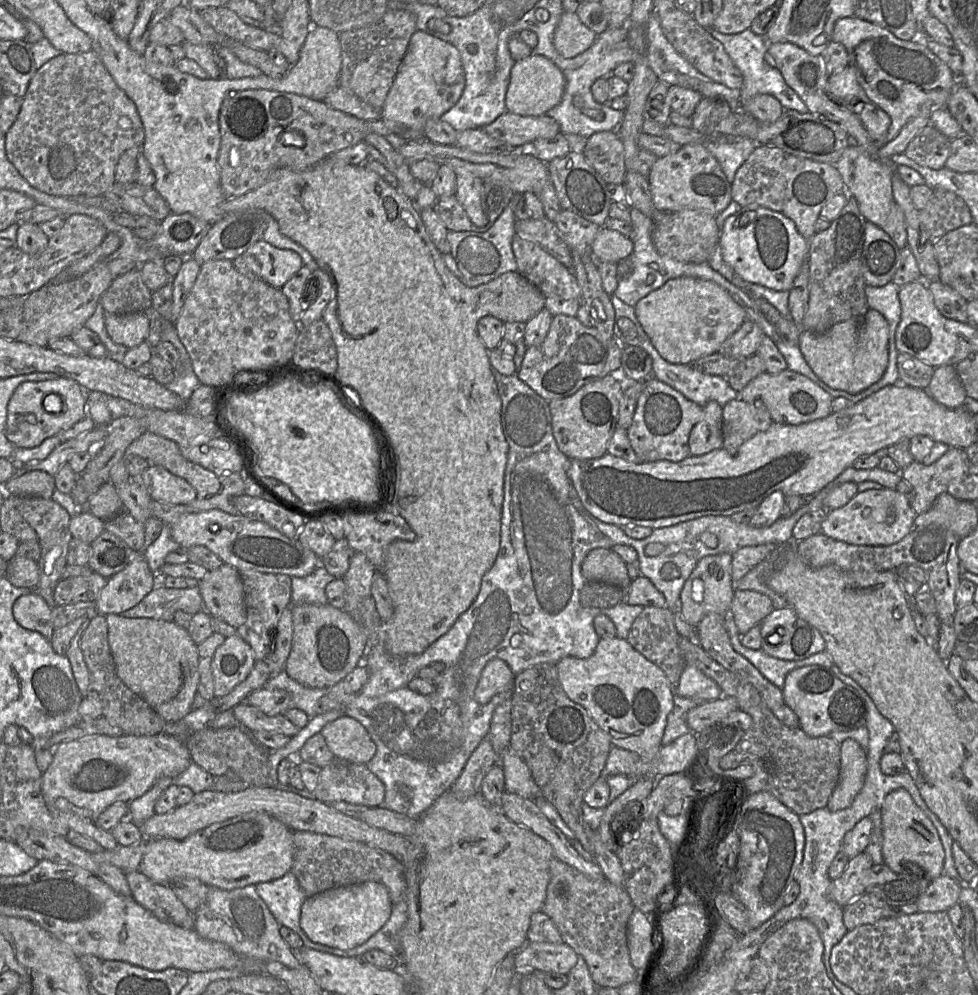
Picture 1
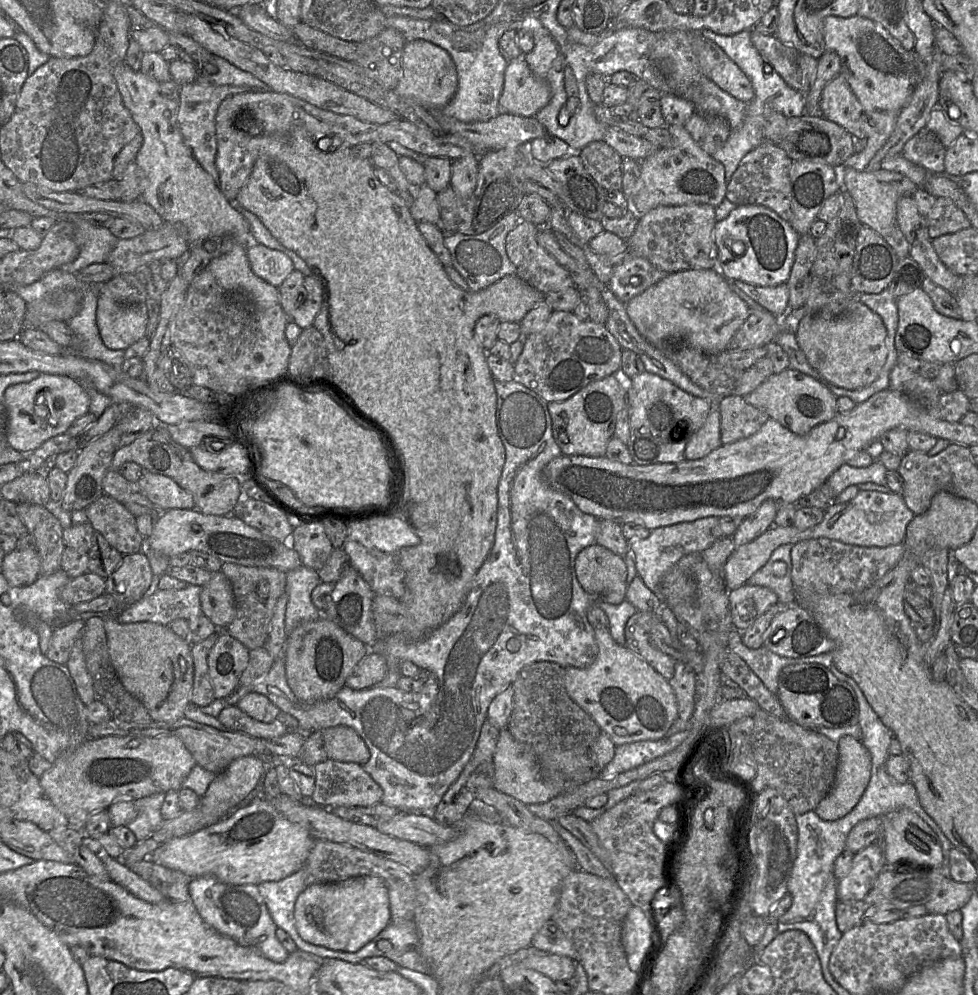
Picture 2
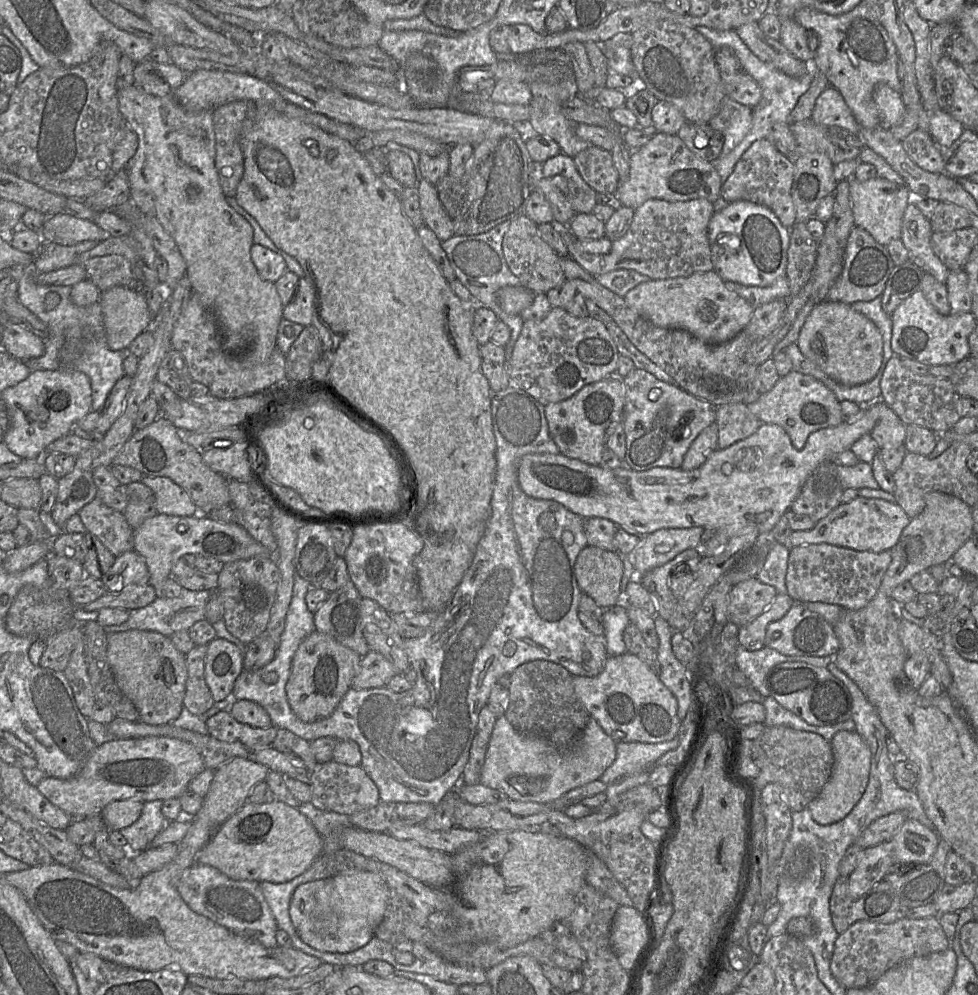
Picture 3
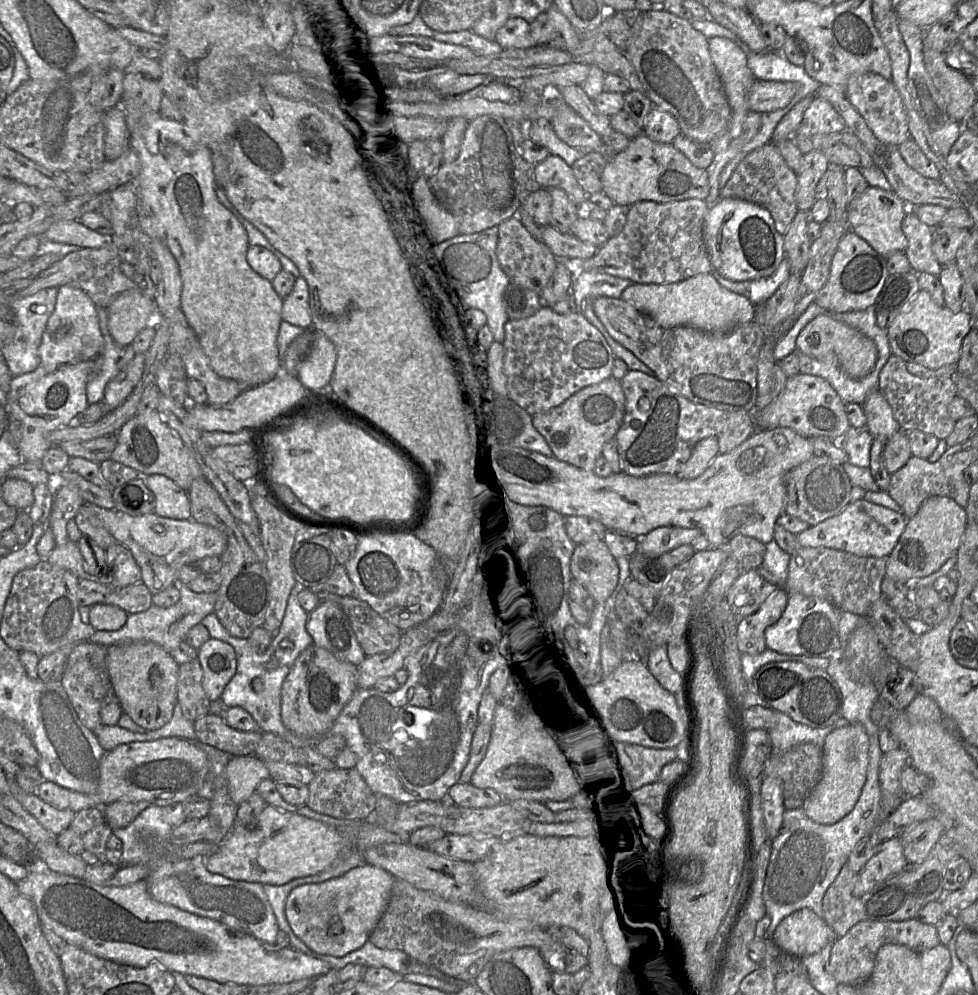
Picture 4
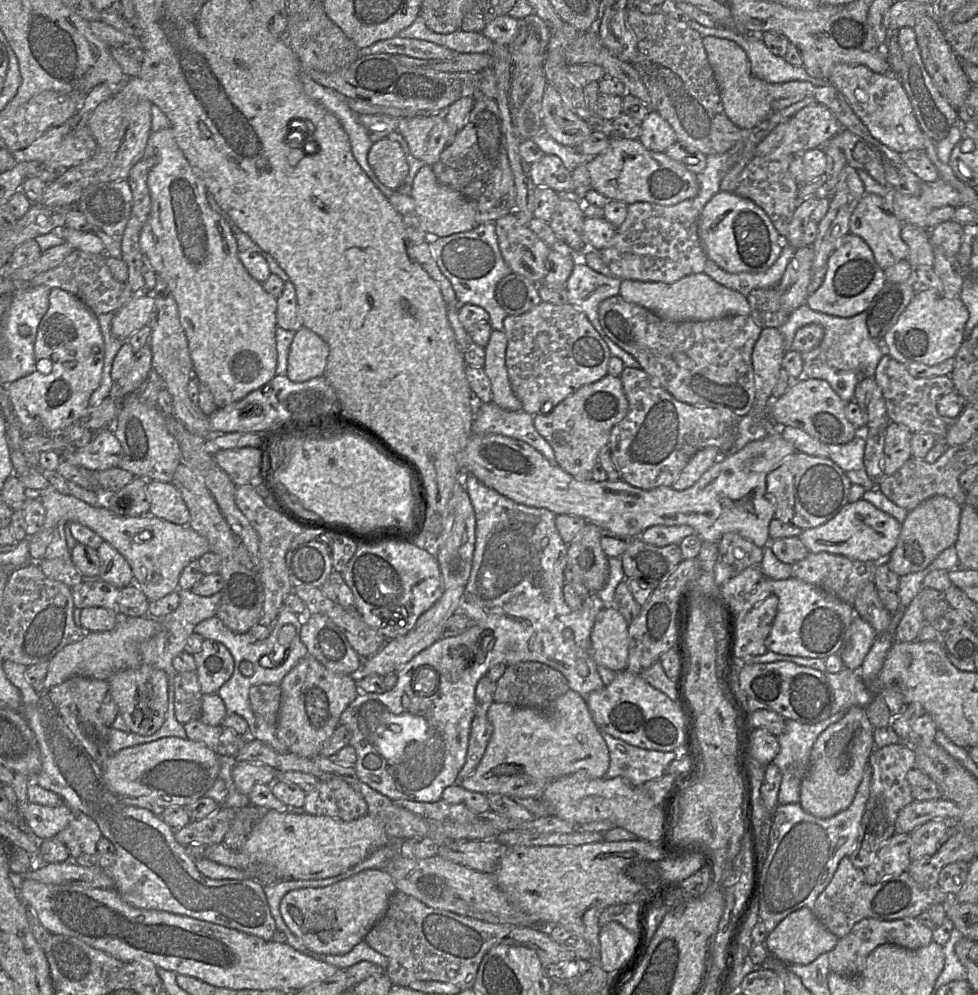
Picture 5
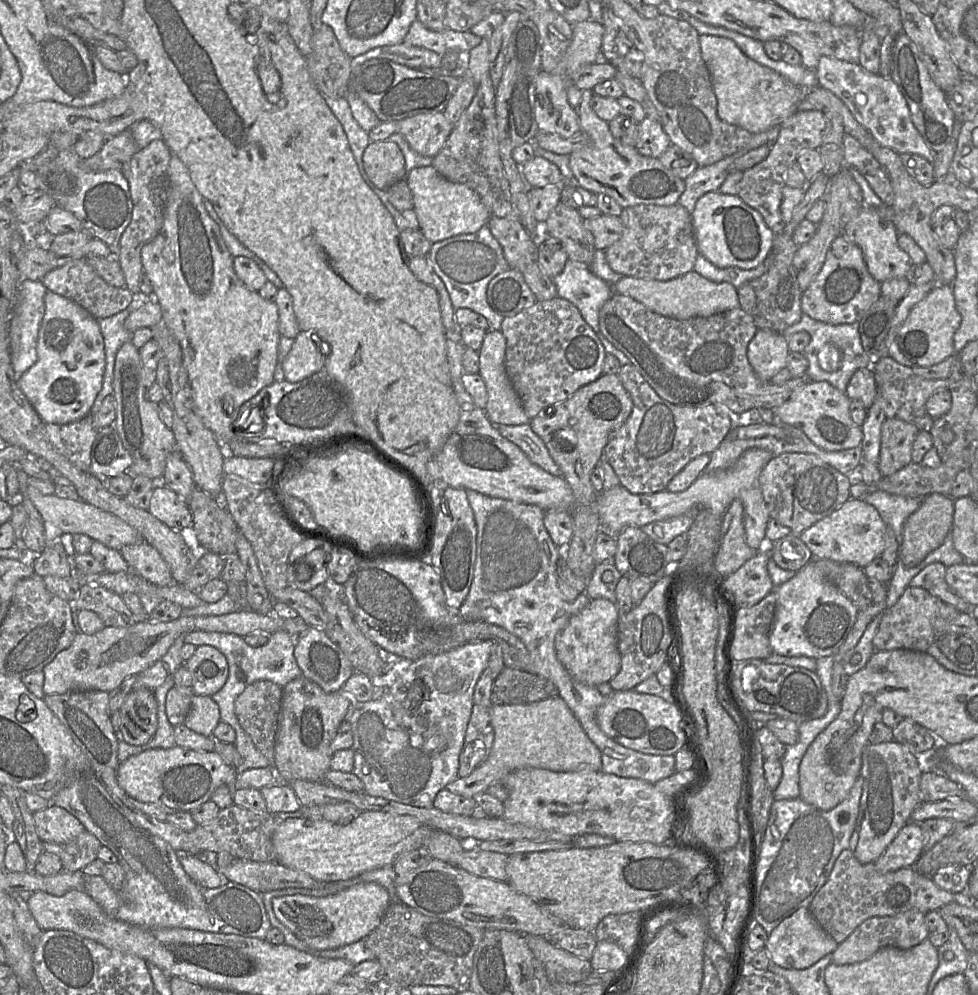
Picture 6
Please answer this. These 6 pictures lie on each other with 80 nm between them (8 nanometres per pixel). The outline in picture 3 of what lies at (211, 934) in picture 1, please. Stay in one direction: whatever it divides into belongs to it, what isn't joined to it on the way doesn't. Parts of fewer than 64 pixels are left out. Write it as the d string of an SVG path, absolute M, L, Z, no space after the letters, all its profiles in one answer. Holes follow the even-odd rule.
M194 863L177 884L183 901L197 914L267 948L277 947L277 922L256 881L233 880L214 867Z

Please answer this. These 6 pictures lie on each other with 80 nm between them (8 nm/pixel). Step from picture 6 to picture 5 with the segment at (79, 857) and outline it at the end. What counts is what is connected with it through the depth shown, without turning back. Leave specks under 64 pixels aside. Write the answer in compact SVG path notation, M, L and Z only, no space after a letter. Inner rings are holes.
M75 813L68 825L55 837L67 847L72 861L81 855L96 855L101 838L96 822L82 813Z

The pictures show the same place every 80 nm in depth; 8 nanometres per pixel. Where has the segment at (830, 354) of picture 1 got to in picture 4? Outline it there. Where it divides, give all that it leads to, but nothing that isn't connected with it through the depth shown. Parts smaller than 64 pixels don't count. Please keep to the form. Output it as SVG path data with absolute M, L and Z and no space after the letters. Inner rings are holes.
M824 314L816 316L800 331L796 339L796 350L815 358L825 358L828 354L834 354L843 371L856 379L869 375L878 357L876 344L871 338Z

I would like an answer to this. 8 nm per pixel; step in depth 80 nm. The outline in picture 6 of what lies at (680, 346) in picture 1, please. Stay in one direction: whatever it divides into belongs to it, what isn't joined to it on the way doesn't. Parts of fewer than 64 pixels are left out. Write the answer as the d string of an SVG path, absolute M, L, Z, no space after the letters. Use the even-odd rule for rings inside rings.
M694 271L667 281L625 276L612 286L614 293L629 296L657 314L680 320L707 317L740 307L737 288L731 283L716 283Z

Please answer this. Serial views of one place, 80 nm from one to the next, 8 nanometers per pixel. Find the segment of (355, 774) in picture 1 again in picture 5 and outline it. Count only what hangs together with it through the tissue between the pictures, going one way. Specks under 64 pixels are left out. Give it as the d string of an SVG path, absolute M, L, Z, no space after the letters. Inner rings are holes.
M337 777L320 781L313 791L306 794L303 809L309 815L328 816L345 822L356 820L368 814L368 805L363 796L354 790L346 780Z

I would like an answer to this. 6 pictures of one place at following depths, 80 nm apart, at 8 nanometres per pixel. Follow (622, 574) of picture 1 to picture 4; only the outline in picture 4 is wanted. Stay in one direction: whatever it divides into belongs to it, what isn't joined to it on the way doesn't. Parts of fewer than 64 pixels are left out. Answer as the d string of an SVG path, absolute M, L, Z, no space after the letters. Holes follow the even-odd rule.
M603 540L576 545L570 570L572 578L583 585L596 603L606 603L618 583L617 560Z

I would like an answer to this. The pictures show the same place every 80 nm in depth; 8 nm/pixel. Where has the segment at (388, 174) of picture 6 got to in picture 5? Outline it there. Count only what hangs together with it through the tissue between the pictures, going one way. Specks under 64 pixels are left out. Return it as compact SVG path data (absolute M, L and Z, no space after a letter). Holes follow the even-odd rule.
M393 137L372 144L368 163L379 181L388 188L395 191L405 183L409 165L403 148Z

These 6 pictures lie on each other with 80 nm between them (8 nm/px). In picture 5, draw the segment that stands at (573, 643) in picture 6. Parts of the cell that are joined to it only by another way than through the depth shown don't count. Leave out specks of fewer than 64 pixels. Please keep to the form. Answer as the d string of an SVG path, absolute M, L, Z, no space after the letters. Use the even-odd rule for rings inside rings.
M606 605L596 616L590 635L590 656L597 666L619 672L626 669L628 660L628 623L612 605Z

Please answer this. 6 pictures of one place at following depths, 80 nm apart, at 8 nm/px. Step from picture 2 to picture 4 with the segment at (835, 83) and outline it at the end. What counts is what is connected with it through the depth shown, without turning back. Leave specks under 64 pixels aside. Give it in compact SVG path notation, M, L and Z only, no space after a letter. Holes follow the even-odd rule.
M814 96L792 138L796 134L829 134L846 129L845 121L833 105L822 97Z

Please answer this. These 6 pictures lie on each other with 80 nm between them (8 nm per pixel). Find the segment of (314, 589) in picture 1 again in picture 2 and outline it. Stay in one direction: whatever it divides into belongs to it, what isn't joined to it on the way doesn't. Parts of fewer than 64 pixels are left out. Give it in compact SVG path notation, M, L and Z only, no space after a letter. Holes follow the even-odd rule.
M303 565L288 571L286 593L288 604L285 615L285 633L287 637L301 623L315 621L323 616L313 604L311 593L322 583L319 572Z

